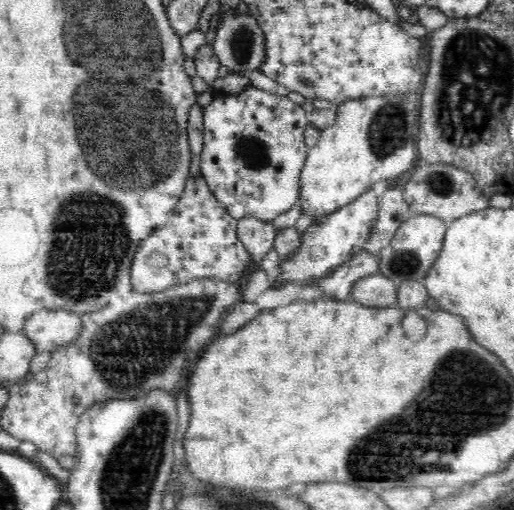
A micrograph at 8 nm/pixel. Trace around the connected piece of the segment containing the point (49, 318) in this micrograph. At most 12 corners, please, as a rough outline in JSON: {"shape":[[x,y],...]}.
{"shape":[[68,309],[34,313],[22,327],[37,353],[78,338],[82,319]]}

